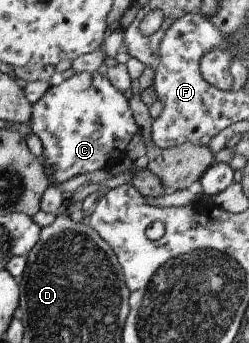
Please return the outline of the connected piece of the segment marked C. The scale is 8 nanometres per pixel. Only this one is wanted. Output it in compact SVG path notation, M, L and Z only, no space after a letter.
M81 72L64 79L59 85L51 86L47 93L32 105L29 125L32 133L42 141L43 163L45 163L45 167L52 167L54 181L51 182L51 185L57 187L59 184L81 174L91 175L100 169L112 171L127 157L127 146L133 136L139 133L139 127L129 106L129 100L125 98L120 89L117 89L105 76L101 76L98 72Z

